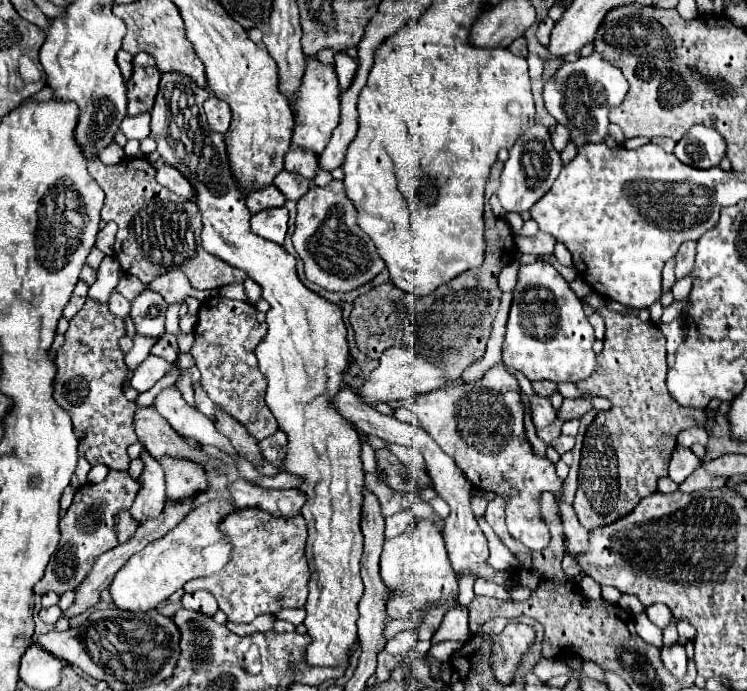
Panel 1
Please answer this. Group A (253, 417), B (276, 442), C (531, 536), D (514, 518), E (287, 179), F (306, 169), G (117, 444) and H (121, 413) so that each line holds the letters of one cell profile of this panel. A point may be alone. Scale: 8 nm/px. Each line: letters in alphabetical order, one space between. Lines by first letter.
A
B
C D
E
F
G H

